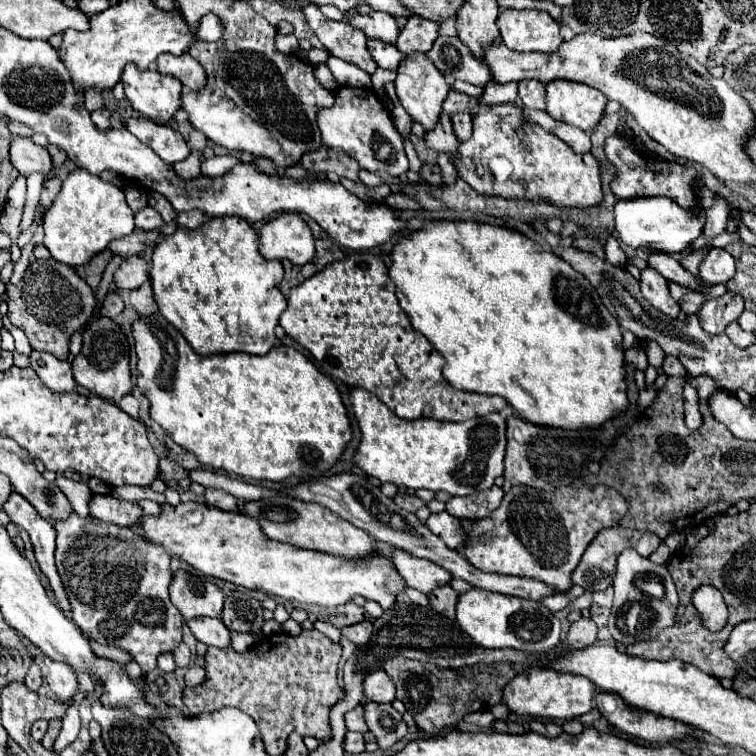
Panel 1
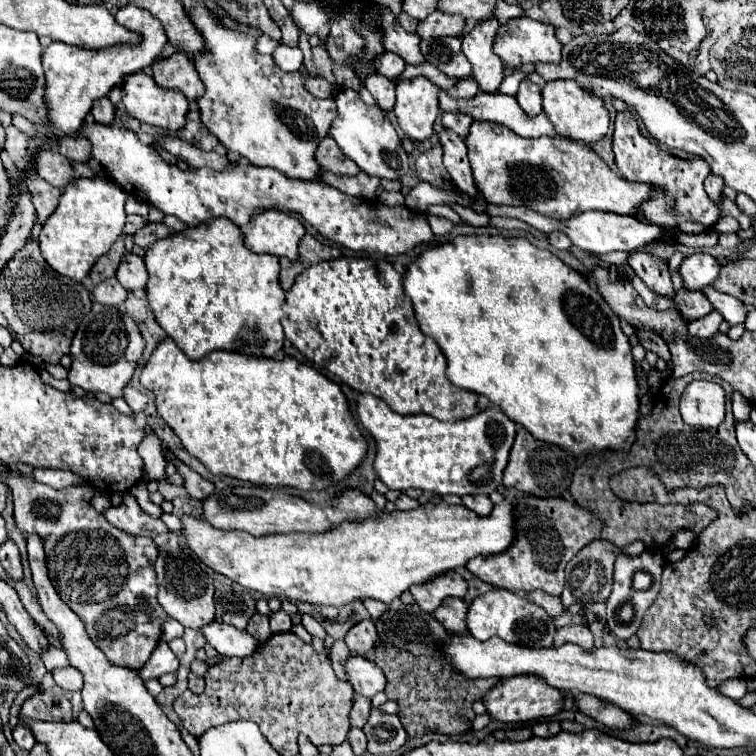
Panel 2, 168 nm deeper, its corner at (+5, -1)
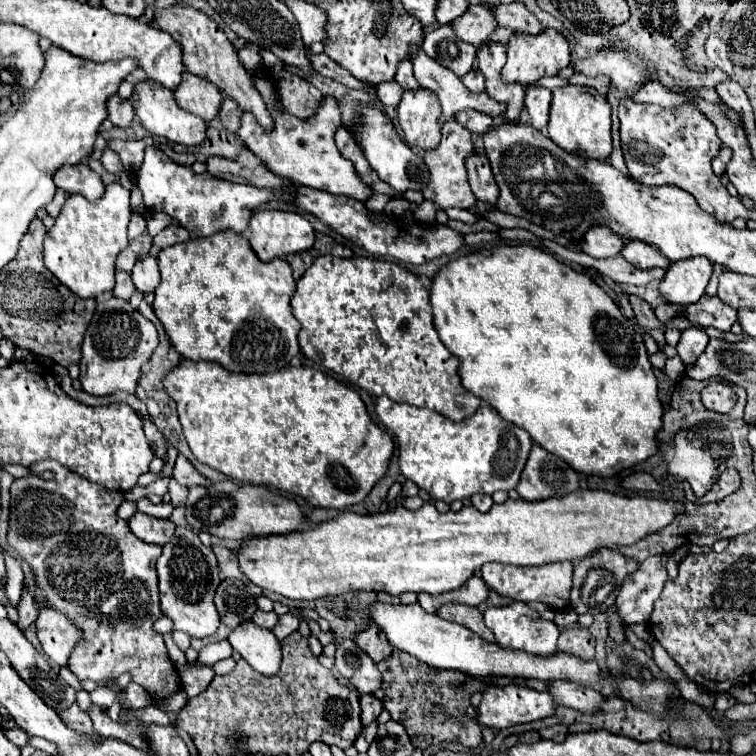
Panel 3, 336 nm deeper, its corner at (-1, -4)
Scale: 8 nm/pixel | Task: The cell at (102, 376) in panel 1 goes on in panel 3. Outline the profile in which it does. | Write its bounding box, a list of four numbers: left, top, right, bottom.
[82,297,158,395]

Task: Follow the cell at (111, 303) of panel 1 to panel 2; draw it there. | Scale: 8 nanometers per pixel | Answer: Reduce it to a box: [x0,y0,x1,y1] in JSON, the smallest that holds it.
[94,278,128,306]

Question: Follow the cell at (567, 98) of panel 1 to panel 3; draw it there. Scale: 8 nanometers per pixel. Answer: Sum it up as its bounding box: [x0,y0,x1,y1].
[548,85,612,159]

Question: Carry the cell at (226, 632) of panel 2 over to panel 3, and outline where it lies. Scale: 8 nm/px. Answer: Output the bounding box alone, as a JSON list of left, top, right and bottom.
[228,621,280,675]

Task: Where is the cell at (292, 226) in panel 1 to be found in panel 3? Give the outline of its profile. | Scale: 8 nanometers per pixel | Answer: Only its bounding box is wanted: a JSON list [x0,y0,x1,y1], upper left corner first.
[248,209,314,261]

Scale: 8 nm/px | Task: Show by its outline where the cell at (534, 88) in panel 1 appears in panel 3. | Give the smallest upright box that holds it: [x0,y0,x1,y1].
[524,85,552,129]

